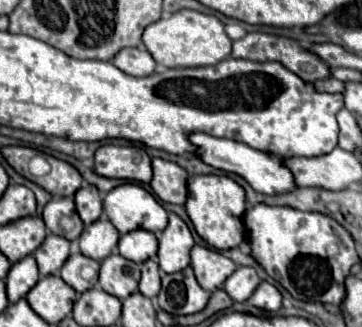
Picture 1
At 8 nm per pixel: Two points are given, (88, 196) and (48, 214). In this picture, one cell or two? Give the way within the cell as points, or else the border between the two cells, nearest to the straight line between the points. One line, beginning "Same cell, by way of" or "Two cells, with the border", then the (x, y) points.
Two cells, with the border (73, 197), (76, 212), (78, 213), (78, 216), (80, 216), (80, 220), (82, 220), (85, 227)

